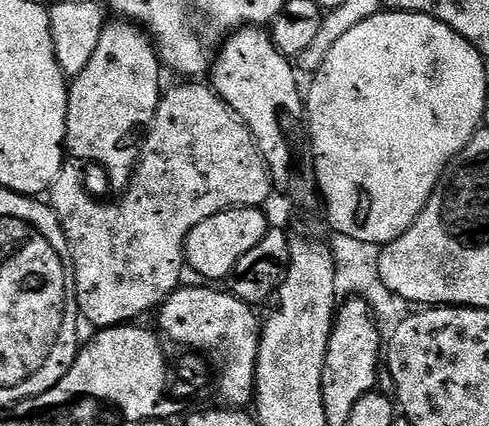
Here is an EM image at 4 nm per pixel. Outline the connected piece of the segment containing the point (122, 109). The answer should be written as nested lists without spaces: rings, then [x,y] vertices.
[[[120,18],[114,21],[114,24],[113,21],[106,23],[99,38],[99,46],[95,54],[91,54],[91,62],[87,62],[85,69],[72,77],[69,85],[65,147],[74,161],[90,160],[93,164],[102,164],[109,171],[110,182],[117,190],[124,190],[129,187],[133,173],[137,171],[137,161],[141,158],[141,144],[129,143],[136,138],[137,132],[139,136],[153,123],[157,107],[161,104],[163,65],[153,37],[144,28]]]

